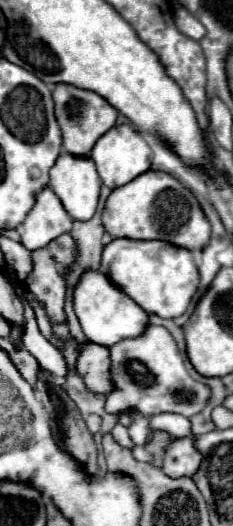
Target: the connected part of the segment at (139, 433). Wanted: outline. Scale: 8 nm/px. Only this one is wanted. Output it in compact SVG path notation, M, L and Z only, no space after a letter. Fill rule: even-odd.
M130 409L128 411L132 423L128 425L128 433L130 433L130 439L134 441L134 445L148 445L148 439L154 435L154 429L150 427L150 417L148 415L142 415L142 413L136 413L136 409Z

